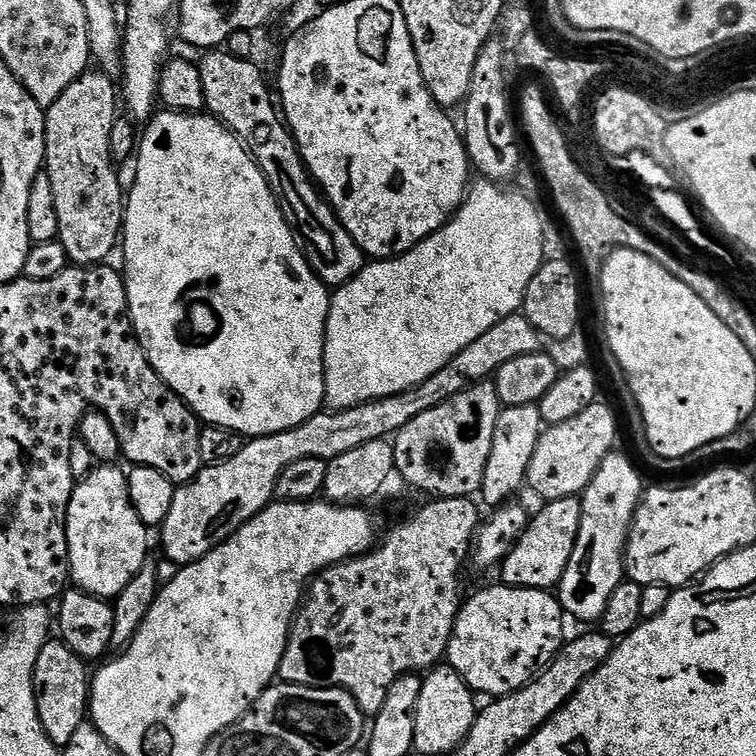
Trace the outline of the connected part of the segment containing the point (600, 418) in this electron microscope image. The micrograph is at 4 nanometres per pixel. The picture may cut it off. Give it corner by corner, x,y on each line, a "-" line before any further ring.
603,402
586,406
586,410
582,410
582,414
577,414
575,418
570,418
567,422
549,424
540,433
538,446
534,446
534,458
530,458
527,487
529,489
532,487
541,496
541,501
544,502
580,496
586,490
588,483
594,478
598,466
602,466
604,459
616,447
616,416
612,413
611,406
603,404

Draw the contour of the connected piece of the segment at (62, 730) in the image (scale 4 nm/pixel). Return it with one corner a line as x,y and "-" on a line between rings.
49,638
42,646
42,654
38,654
38,662
34,666
34,690
38,718
42,718
42,730
63,750
74,738
78,726
86,722
90,712
90,668
89,665
70,646
66,646
59,638

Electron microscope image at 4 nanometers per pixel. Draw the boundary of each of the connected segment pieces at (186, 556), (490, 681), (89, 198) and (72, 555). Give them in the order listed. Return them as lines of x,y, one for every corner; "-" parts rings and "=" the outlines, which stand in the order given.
523,314
507,316
494,322
494,326
490,326
490,330
482,334
482,338
474,338
474,342
466,346
466,350
450,358
450,362
446,362
446,366
442,366
438,374
430,374
430,378
426,378
426,382
422,382
417,388
390,398
371,400
353,408
321,410
306,418
302,426
249,439
244,448
238,450
234,458
230,458
230,462
201,467
200,473
193,480
177,487
170,514
166,514
158,532
164,543
163,555
179,566
201,560
207,552
233,536
247,520
273,503
276,483
286,466
300,462
302,458
330,461
338,458
338,454
346,454
366,442
395,437
402,426
406,426
406,422
414,422
418,414
426,414
426,410
434,410
434,406
450,402
454,394
462,394
462,390
474,384
485,383
489,378
495,377
497,370
506,366
506,362
522,358
522,354
541,351
540,343
540,331
530,326
=
503,582
497,584
497,588
484,588
477,596
469,600
467,597
463,601
446,653
447,663
452,669
468,683
473,693
488,696
484,698
505,696
525,688
548,667
566,640
563,624
566,613
551,591
543,588
510,588
=
99,70
83,72
66,90
62,98
48,107
44,113
46,146
44,168
54,190
54,206
58,206
59,241
66,250
69,261
76,266
100,266
112,251
117,251
124,230
125,189
120,189
120,176
112,158
111,132
118,117
118,88
113,77
=
97,466
86,479
73,487
72,497
68,503
68,521
66,522
66,538
68,539
68,571
70,580
79,591
89,592
92,596
115,598
126,590
130,578
142,570
149,559
149,529
138,518
128,493
128,477
120,466

